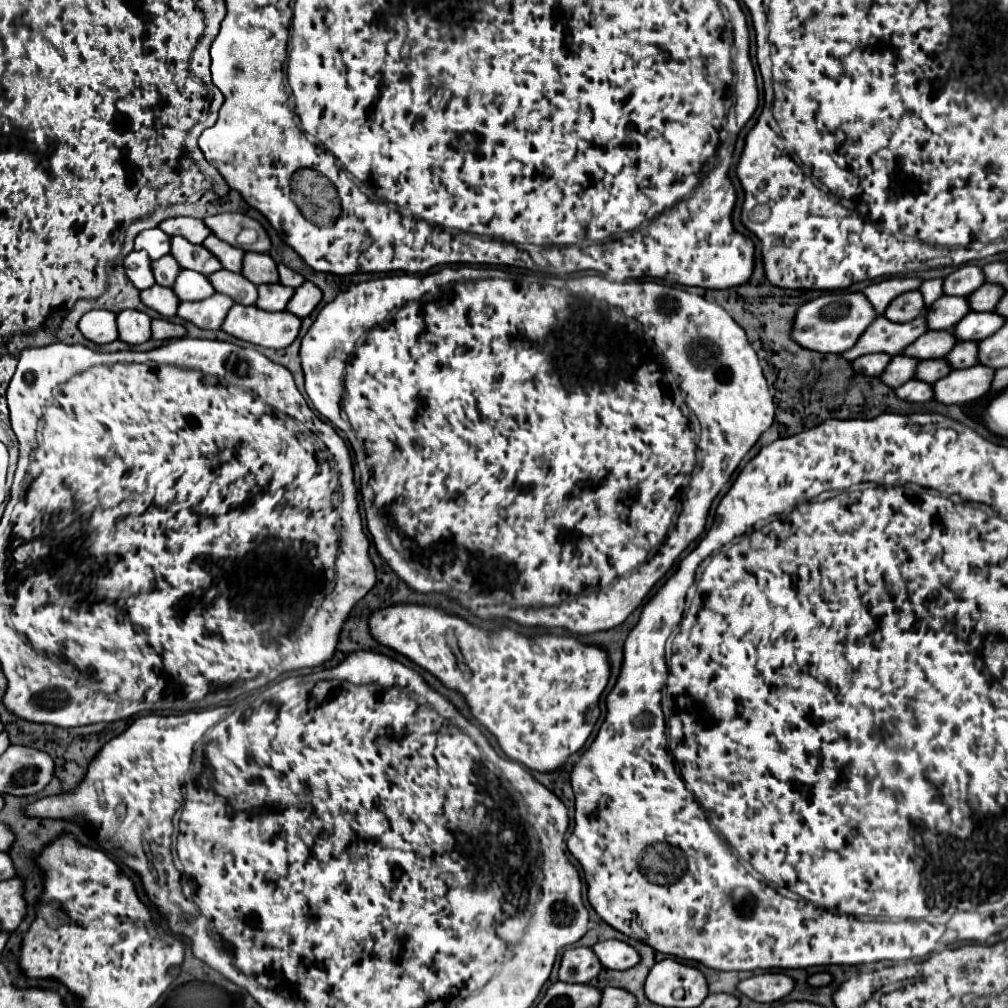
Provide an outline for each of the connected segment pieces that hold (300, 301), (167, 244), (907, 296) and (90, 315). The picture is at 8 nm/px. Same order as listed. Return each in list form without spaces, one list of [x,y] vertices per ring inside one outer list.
[[[305,282],[305,284],[301,284],[301,286],[295,290],[295,294],[293,294],[293,298],[289,300],[289,304],[287,304],[285,310],[289,310],[291,314],[295,314],[295,316],[299,316],[299,318],[305,318],[305,316],[309,316],[311,310],[321,302],[321,296],[323,296],[323,292],[321,292],[319,288],[315,288],[315,284]]]
[[[159,228],[143,230],[135,240],[135,250],[145,250],[151,256],[151,260],[157,260],[171,252],[171,236],[167,236]]]
[[[913,290],[913,292],[905,292],[905,294],[897,296],[887,306],[885,318],[893,320],[893,322],[911,322],[913,318],[923,314],[923,310],[925,310],[923,294],[919,290]]]
[[[91,310],[79,320],[79,330],[85,334],[85,338],[97,344],[111,342],[119,336],[115,316],[117,316],[115,312],[107,312],[107,310]]]

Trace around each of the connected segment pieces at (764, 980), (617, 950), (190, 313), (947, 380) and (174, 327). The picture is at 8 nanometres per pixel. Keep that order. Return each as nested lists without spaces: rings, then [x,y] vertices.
[[[763,972],[739,982],[737,988],[755,1002],[777,1002],[793,992],[795,980],[783,972]]]
[[[621,940],[599,942],[593,946],[593,952],[601,960],[603,968],[611,968],[611,970],[627,970],[639,964],[641,960],[639,952],[635,952],[635,948],[631,948],[627,942]]]
[[[213,294],[199,302],[181,302],[177,314],[183,320],[193,322],[199,328],[219,330],[223,320],[227,318],[227,312],[231,310],[231,306],[233,306],[231,298],[227,298],[223,294]]]
[[[975,364],[963,370],[951,370],[949,376],[937,380],[935,400],[943,404],[965,404],[985,396],[991,390],[995,376],[995,368],[983,368],[983,364]]]
[[[155,318],[151,322],[151,332],[155,340],[171,340],[171,338],[183,338],[185,326],[169,322],[167,318]]]

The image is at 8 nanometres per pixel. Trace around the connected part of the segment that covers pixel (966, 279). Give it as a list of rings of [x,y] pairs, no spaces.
[[[965,264],[961,268],[957,268],[953,274],[949,274],[945,278],[943,290],[949,296],[969,296],[971,292],[975,292],[975,288],[979,288],[983,284],[983,270],[981,266],[975,264]]]

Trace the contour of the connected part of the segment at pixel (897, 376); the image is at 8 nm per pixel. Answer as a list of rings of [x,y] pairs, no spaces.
[[[897,354],[889,362],[887,370],[881,374],[881,380],[891,388],[899,388],[899,386],[903,386],[907,380],[911,380],[915,376],[917,364],[919,364],[919,360],[915,360],[911,356],[905,356],[905,354]]]

